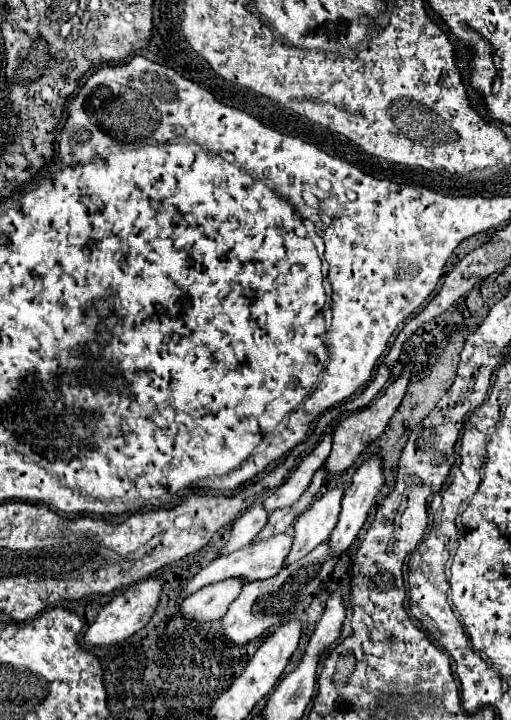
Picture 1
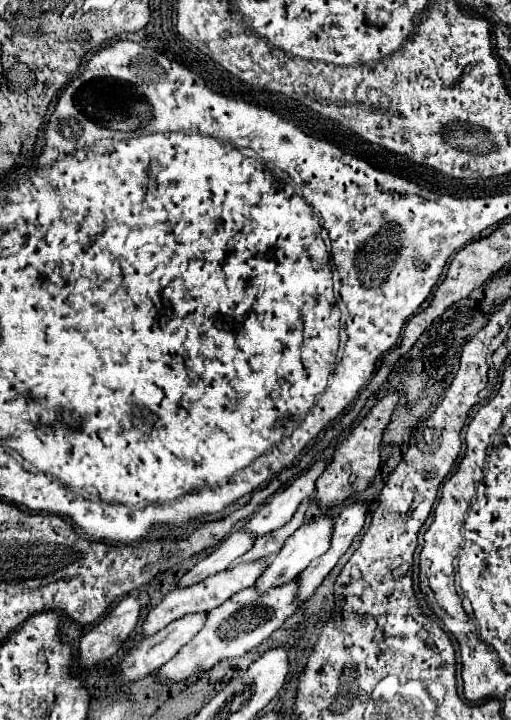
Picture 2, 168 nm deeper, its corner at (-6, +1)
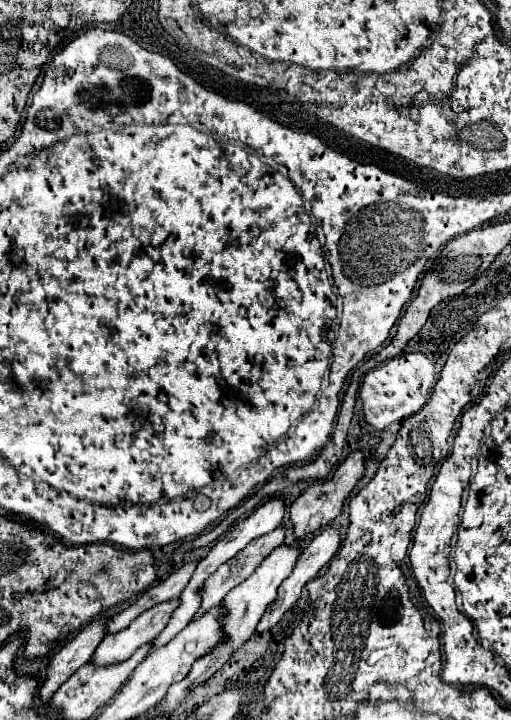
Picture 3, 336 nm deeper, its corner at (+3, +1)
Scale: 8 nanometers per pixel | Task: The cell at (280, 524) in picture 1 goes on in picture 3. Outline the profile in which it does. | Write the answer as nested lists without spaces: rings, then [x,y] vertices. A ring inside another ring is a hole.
[[[278,526],[274,532],[252,540],[240,554],[236,554],[236,558],[232,558],[232,562],[224,562],[224,566],[220,566],[220,570],[216,570],[216,574],[212,574],[212,578],[204,584],[202,606],[192,620],[198,620],[210,608],[218,606],[234,586],[244,582],[262,564],[262,560],[282,544],[282,540],[284,528]]]

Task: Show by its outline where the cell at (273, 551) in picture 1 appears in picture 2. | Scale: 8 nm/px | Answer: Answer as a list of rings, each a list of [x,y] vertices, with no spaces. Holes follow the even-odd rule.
[[[253,560],[253,562],[241,562],[233,568],[227,568],[225,572],[221,574],[213,574],[209,578],[205,578],[203,582],[197,582],[193,586],[187,586],[187,588],[177,588],[177,590],[171,590],[163,602],[159,602],[159,606],[155,606],[149,614],[147,614],[147,620],[143,624],[143,634],[149,636],[149,634],[155,634],[159,632],[161,628],[165,628],[169,622],[185,616],[185,614],[191,614],[191,612],[205,612],[205,610],[213,610],[217,606],[221,606],[227,598],[231,598],[233,594],[253,586],[257,582],[257,578],[269,568],[269,562],[267,560]]]

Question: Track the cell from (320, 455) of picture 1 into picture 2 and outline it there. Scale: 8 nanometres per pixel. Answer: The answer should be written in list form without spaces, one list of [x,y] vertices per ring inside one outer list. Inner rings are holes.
[[[317,460],[307,472],[305,476],[295,478],[289,486],[285,486],[279,494],[273,494],[269,498],[267,504],[263,504],[263,508],[259,508],[251,520],[245,524],[247,530],[255,532],[257,536],[263,536],[267,532],[273,532],[277,528],[281,528],[283,524],[287,524],[291,520],[291,516],[295,514],[297,506],[301,504],[303,498],[311,496],[315,492],[315,480],[321,476],[321,472],[325,470],[325,460]]]

